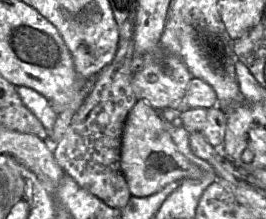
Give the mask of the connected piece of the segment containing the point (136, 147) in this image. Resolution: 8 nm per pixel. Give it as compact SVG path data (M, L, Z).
M137 99L125 121L120 163L130 193L135 197L148 197L174 181L201 176L201 170L176 148L164 128L161 113L142 99Z

